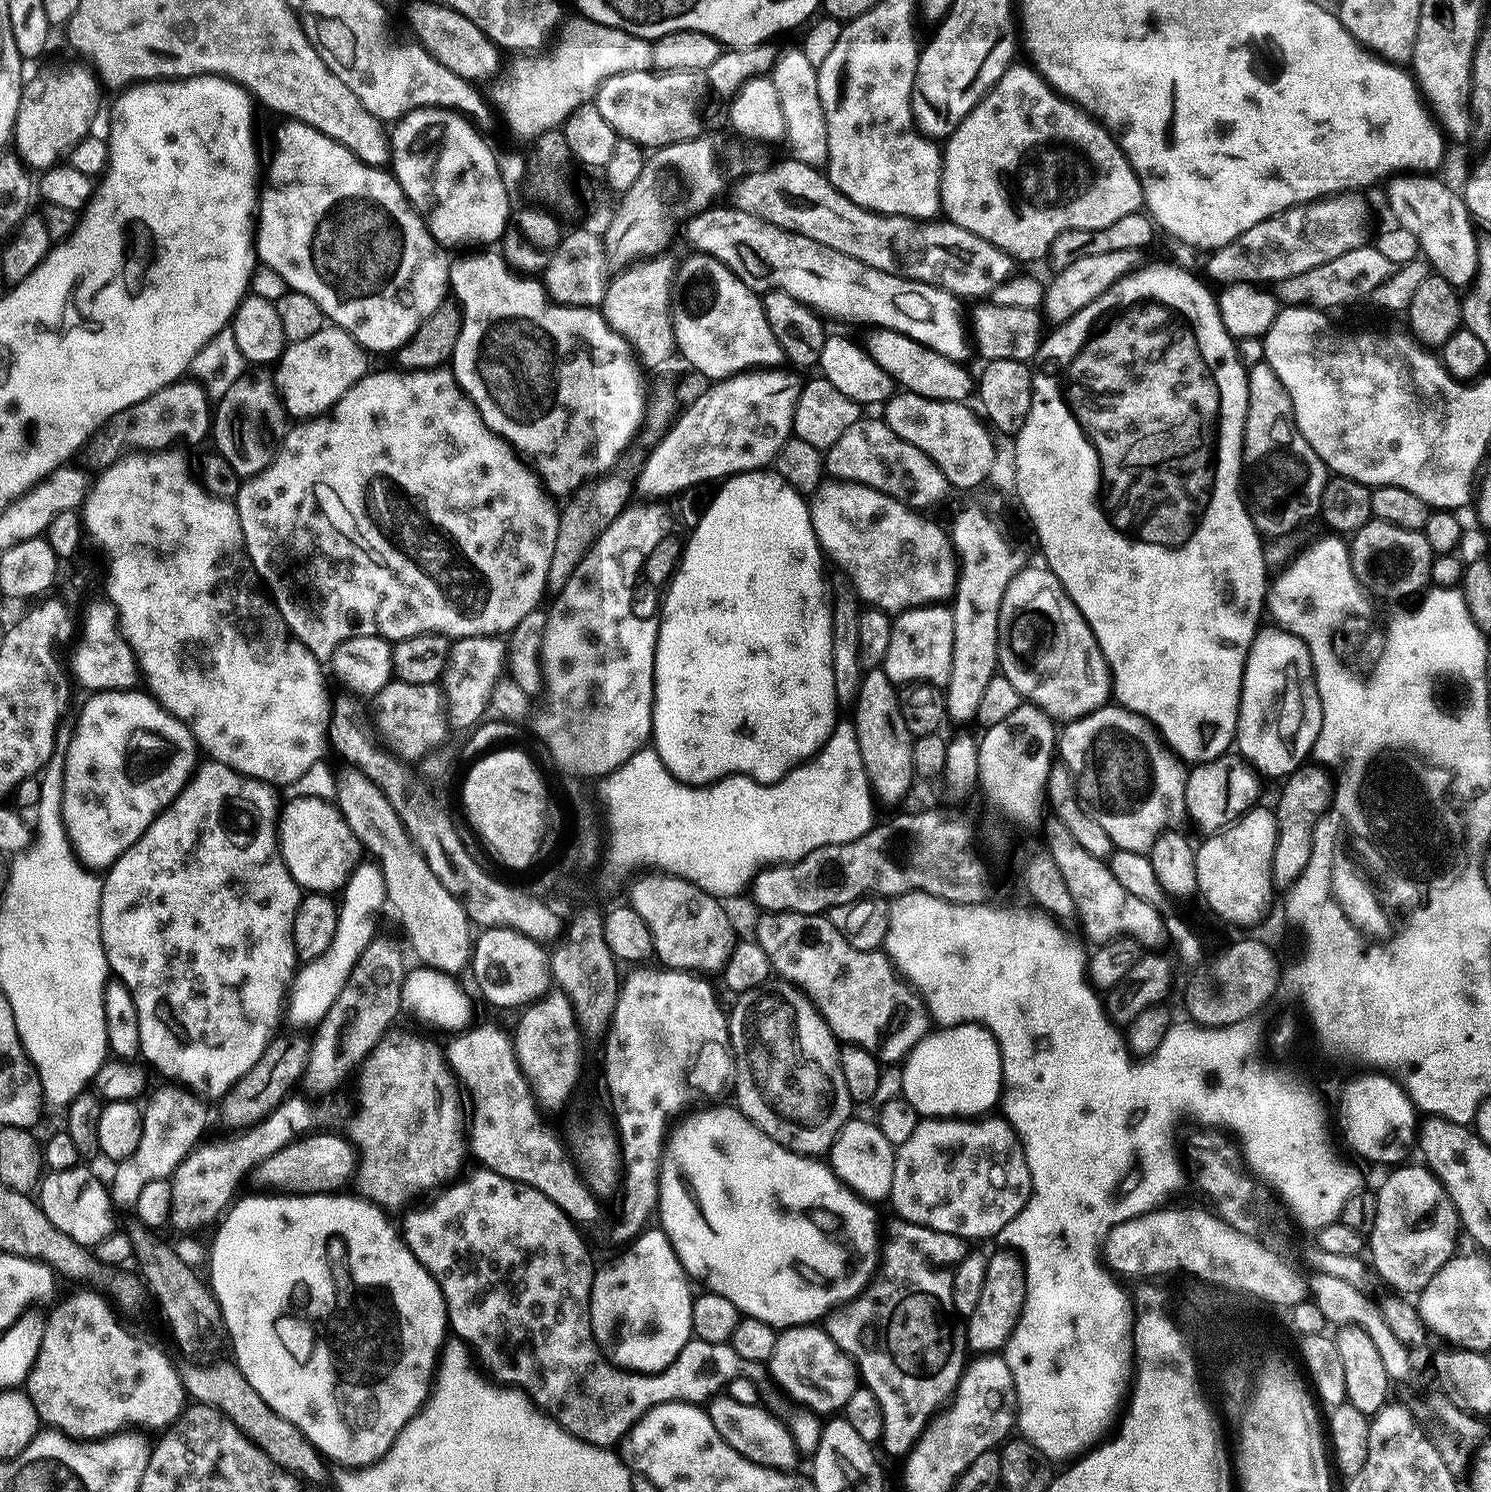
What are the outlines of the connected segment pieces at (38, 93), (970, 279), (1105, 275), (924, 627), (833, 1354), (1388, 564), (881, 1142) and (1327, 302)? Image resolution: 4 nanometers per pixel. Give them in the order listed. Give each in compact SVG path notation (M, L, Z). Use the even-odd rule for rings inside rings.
M82 68L56 72L37 84L29 83L16 115L14 152L32 170L53 168L71 153L78 141L93 131L92 123L100 112L102 86L95 75Z
M795 158L787 159L788 160L782 161L781 164L774 165L773 168L767 168L766 166L761 170L753 171L752 173L741 177L734 186L734 188L736 188L736 200L734 200L734 206L738 210L742 210L746 214L754 214L758 218L762 218L774 226L810 238L814 242L826 245L828 248L838 250L842 254L846 254L858 262L862 262L866 266L874 266L874 270L882 270L886 274L894 274L895 276L901 276L902 278L921 280L927 284L933 284L939 288L944 288L957 298L965 298L964 296L980 296L976 298L991 297L992 291L995 290L999 284L1006 282L1009 277L1013 275L1014 270L1012 270L1012 267L1014 267L1014 261L1012 257L1005 254L998 246L986 242L986 238L978 238L978 234L970 234L970 230L962 230L962 226L958 226L951 222L943 222L944 224L940 224L941 222L911 220L905 216L879 216L876 212L868 212L865 208L860 208L857 204L850 202L848 198L842 195L839 190L828 181L827 175L825 175L820 168L812 168L808 164L804 164L801 160Z
M1131 248L1130 250L1110 250L1110 254L1092 254L1090 258L1080 258L1070 266L1059 269L1052 281L1047 281L1044 290L1043 315L1049 325L1065 324L1071 316L1078 314L1082 306L1090 306L1094 298L1106 294L1110 286L1136 272L1145 263L1145 249Z
M937 602L918 608L910 608L893 619L890 630L890 647L882 665L884 673L897 686L907 686L917 682L921 684L947 685L950 678L950 666L954 662L954 618L951 607Z
M817 1325L783 1329L777 1335L774 1354L766 1366L770 1368L773 1380L782 1386L794 1401L819 1416L841 1411L853 1390L858 1387L858 1374L853 1361L836 1347L827 1331Z
M1375 518L1354 533L1350 540L1350 551L1354 574L1360 584L1376 598L1389 596L1396 600L1392 602L1400 602L1403 601L1400 600L1403 596L1415 597L1425 587L1423 584L1432 572L1434 553L1430 542L1426 542L1423 531L1407 532Z
M850 1118L834 1138L831 1148L826 1153L827 1163L844 1185L866 1201L887 1201L892 1194L894 1182L894 1158L896 1148L886 1142L879 1123Z
M1361 246L1334 258L1334 262L1322 262L1322 266L1314 266L1314 270L1305 270L1302 274L1294 274L1294 278L1281 280L1278 296L1288 306L1333 310L1343 304L1367 301L1372 292L1396 272L1397 267L1397 264L1390 262L1390 258L1378 254L1375 246Z

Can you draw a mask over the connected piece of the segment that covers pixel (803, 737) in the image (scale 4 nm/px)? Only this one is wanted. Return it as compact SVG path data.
M757 470L755 472L742 472L738 476L729 476L717 488L720 489L717 490L716 497L709 502L708 509L705 507L701 511L700 520L697 522L696 527L691 529L689 536L692 537L689 538L688 545L684 548L684 557L680 560L680 569L677 570L676 577L673 578L672 585L669 586L668 593L664 596L664 613L659 613L658 616L660 633L656 639L656 664L654 665L656 685L654 686L654 698L652 699L652 735L650 740L656 749L658 758L662 758L666 770L670 770L670 774L674 774L674 778L678 778L684 784L707 786L715 784L717 780L723 780L726 776L748 776L760 784L772 784L776 780L782 779L791 768L798 767L809 756L816 755L823 744L828 741L828 736L832 733L832 727L838 719L838 713L836 713L838 701L834 690L834 666L832 665L832 606L826 576L824 580L824 564L826 565L826 560L822 555L820 543L816 541L809 501L801 496L799 492L794 491L775 470Z

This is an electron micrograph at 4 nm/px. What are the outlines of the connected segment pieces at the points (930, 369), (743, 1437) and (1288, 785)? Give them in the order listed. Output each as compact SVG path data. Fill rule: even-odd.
M873 327L868 336L867 351L884 370L889 379L895 382L903 391L913 392L922 398L934 398L942 402L971 401L974 396L974 376L964 369L959 360L951 360L904 334L898 334L889 328Z
M717 1394L708 1401L706 1411L710 1422L714 1422L714 1430L718 1430L724 1441L738 1450L738 1454L742 1454L750 1462L776 1468L779 1472L793 1471L798 1449L789 1425L785 1421L783 1424L782 1421L775 1420L764 1406L746 1406L743 1402L734 1402L734 1398L727 1394Z
M1302 766L1292 772L1284 781L1278 796L1274 815L1276 817L1276 845L1272 858L1273 889L1291 889L1292 884L1306 870L1306 862L1310 862L1310 850L1316 823L1320 813L1331 804L1332 782L1329 775L1318 766Z

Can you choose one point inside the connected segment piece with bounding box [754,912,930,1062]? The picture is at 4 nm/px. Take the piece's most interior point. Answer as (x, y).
(867, 1004)

